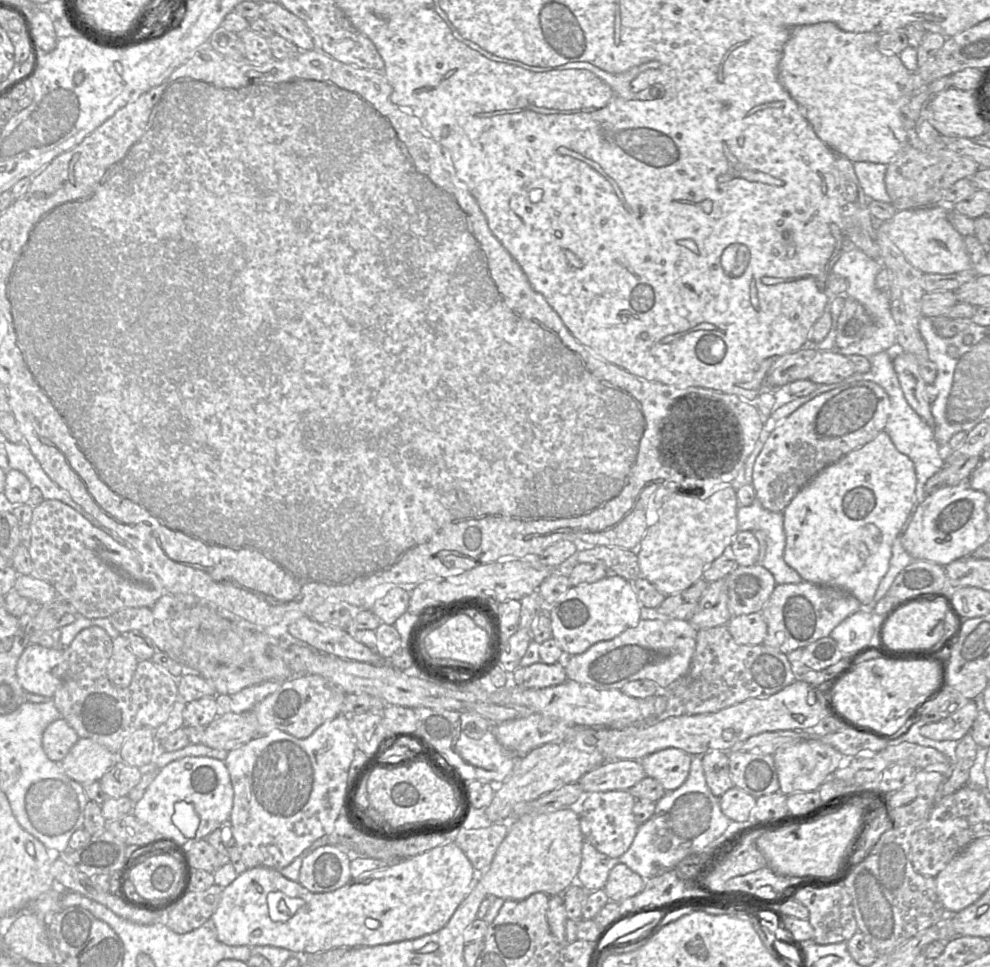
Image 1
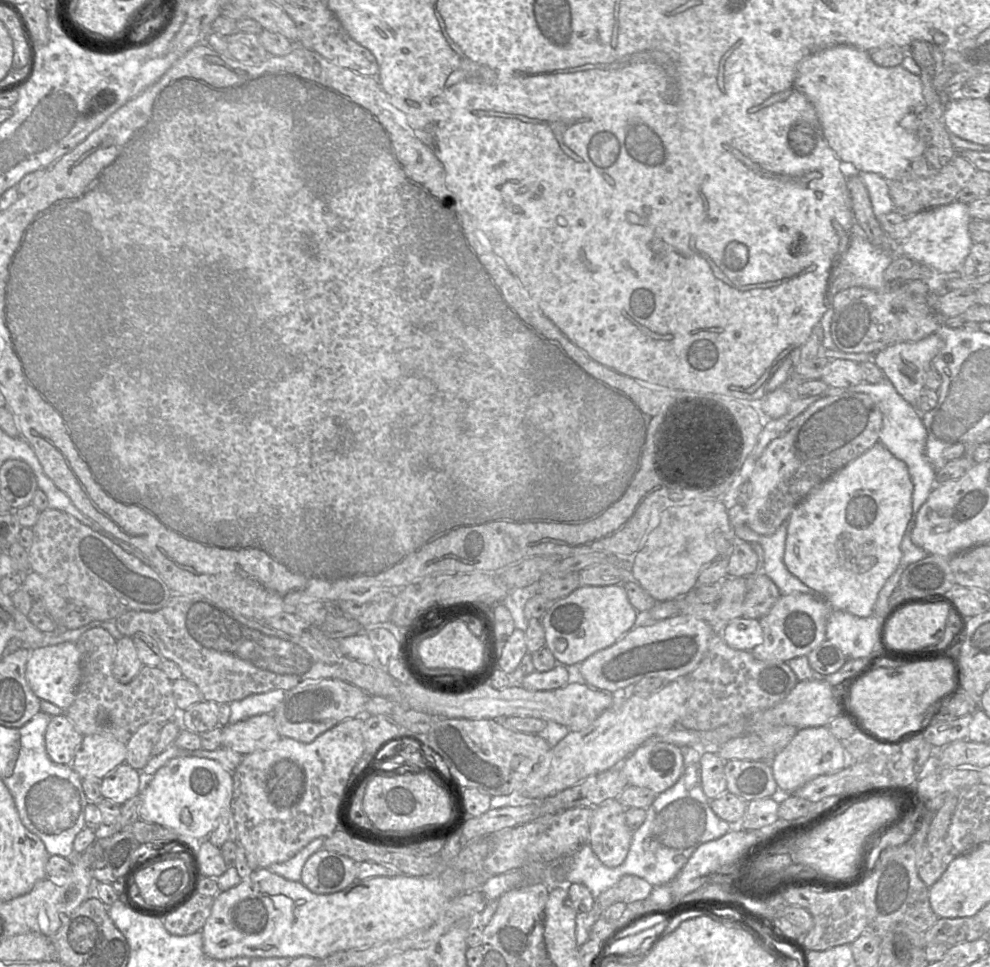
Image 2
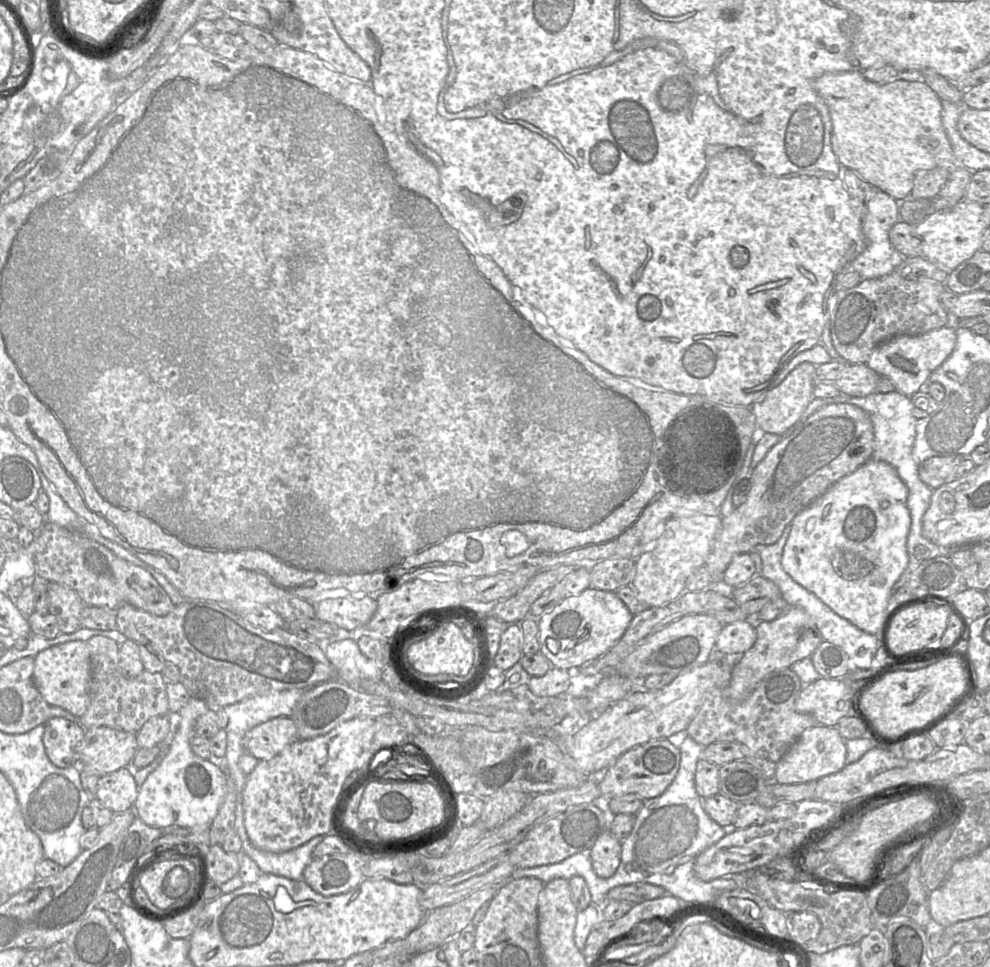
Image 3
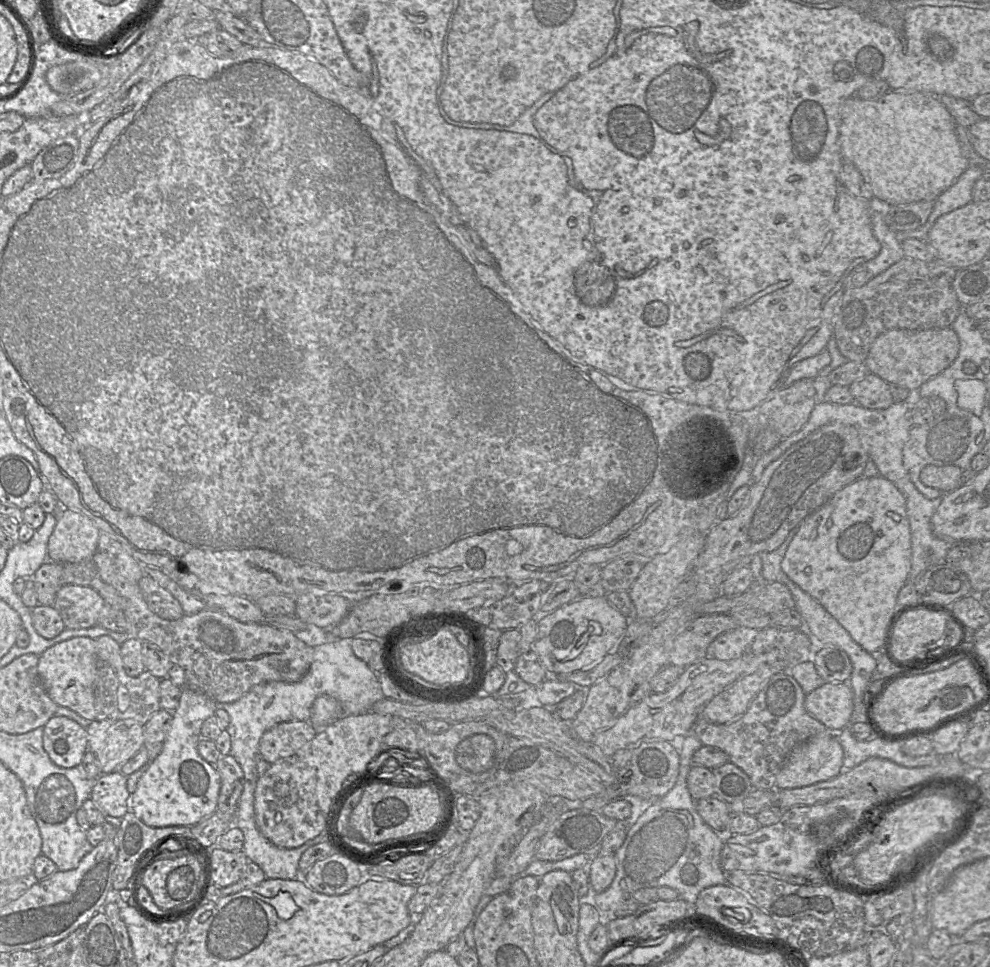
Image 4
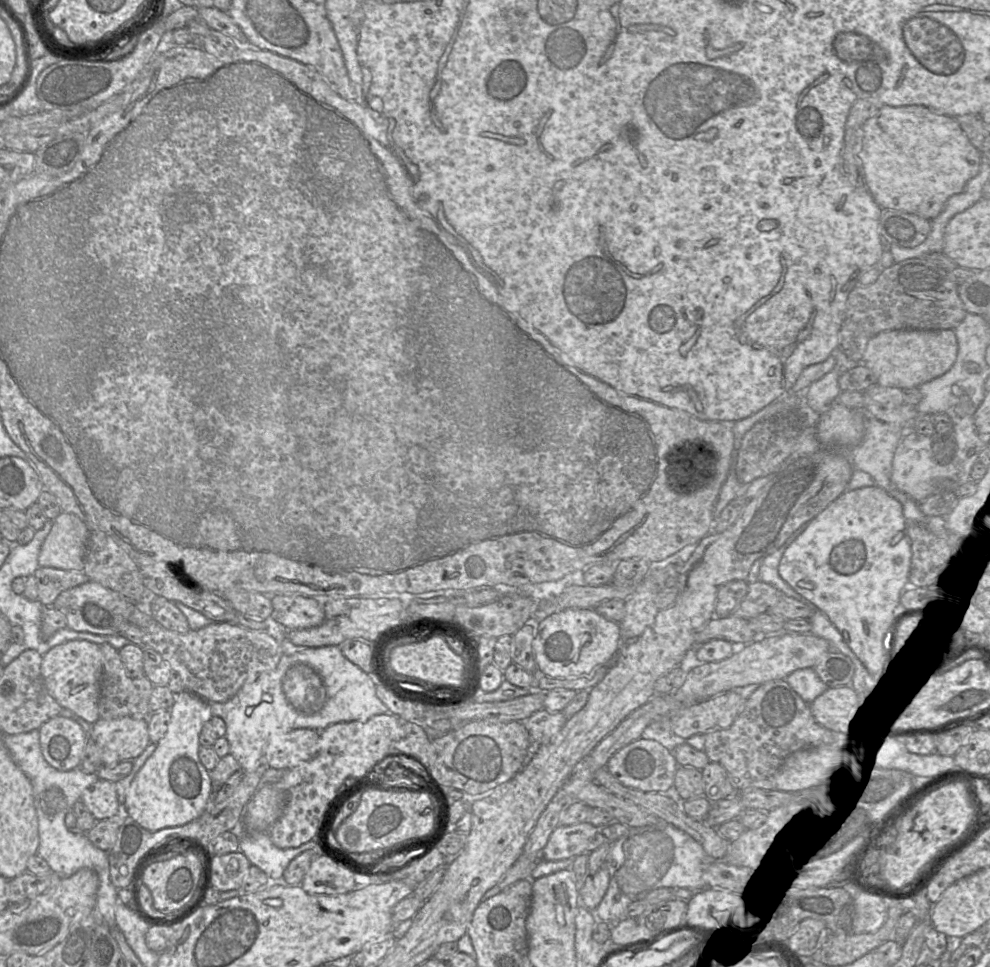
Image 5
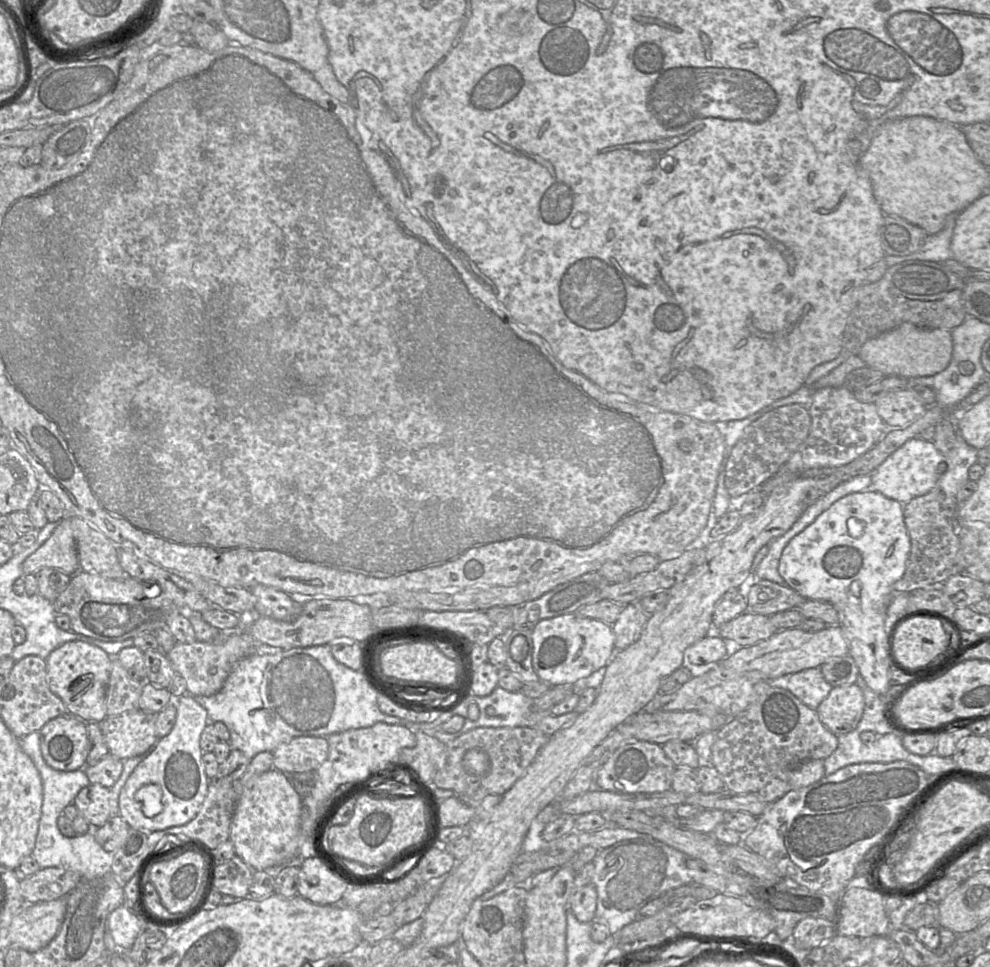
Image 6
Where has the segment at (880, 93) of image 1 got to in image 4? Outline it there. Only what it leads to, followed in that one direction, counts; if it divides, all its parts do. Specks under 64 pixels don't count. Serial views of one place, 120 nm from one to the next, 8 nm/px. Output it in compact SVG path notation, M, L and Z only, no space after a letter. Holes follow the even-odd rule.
M890 90L874 100L847 98L840 113L840 148L843 159L852 162L873 192L873 199L891 206L921 200L936 201L970 167L962 153L956 132L957 123L939 97L923 92Z

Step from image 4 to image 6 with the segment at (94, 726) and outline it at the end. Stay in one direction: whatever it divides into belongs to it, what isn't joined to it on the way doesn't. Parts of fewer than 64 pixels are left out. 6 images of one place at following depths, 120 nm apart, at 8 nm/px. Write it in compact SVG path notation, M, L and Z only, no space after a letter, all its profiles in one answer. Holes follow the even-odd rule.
M137 709L107 716L99 723L109 755L120 760L140 756L160 739L156 733L155 715Z

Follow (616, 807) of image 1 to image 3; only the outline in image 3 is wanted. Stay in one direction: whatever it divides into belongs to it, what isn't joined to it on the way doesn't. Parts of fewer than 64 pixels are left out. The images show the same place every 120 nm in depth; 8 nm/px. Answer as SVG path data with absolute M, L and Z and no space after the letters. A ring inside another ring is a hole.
M608 827L601 832L590 848L592 867L600 878L610 878L614 875L621 862L622 843L618 841Z

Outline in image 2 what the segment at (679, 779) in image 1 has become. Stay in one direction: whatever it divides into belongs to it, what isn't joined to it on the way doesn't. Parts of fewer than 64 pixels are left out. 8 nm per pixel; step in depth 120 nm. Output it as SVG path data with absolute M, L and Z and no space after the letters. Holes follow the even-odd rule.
M647 741L630 754L622 763L628 785L646 787L661 794L677 783L683 774L681 747Z

